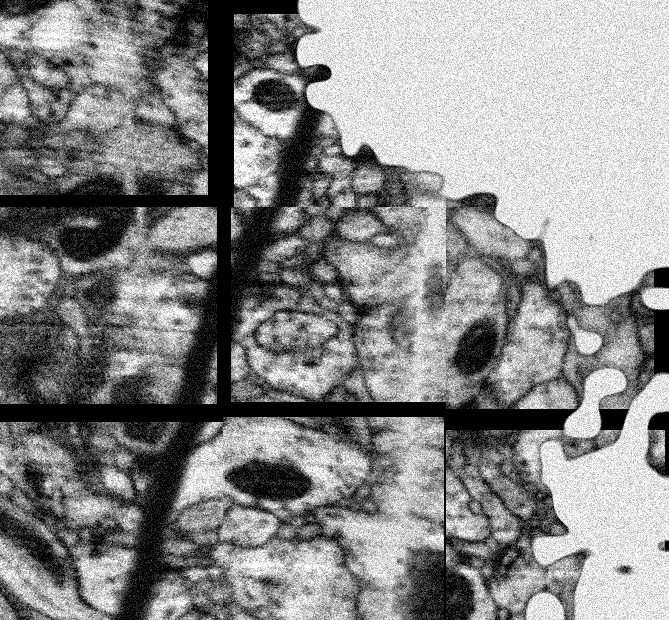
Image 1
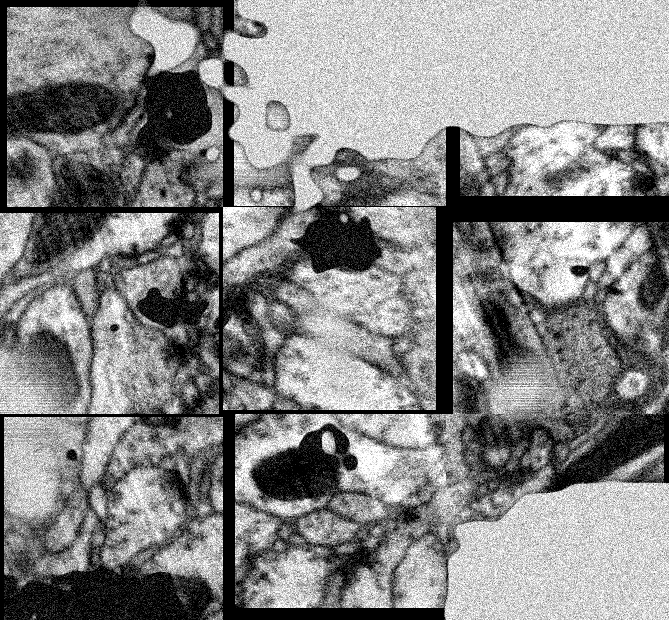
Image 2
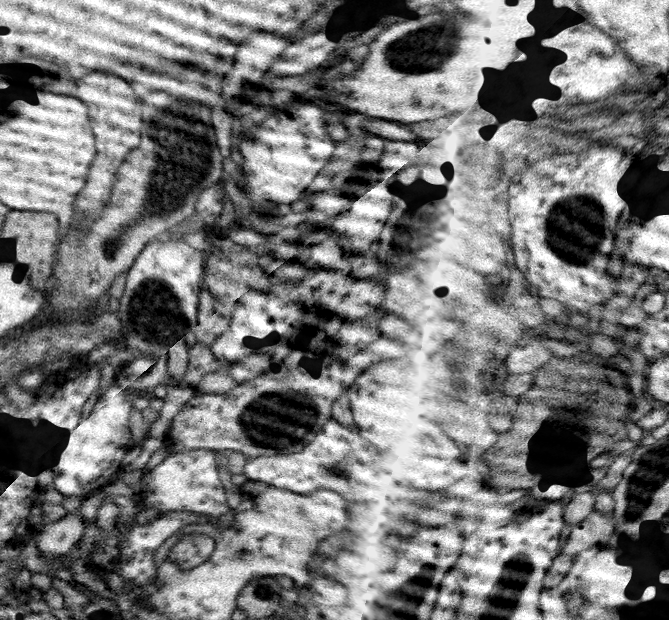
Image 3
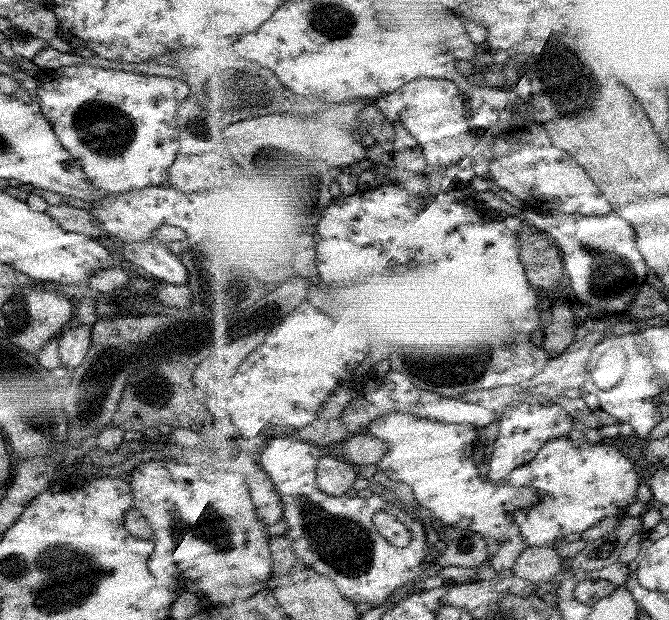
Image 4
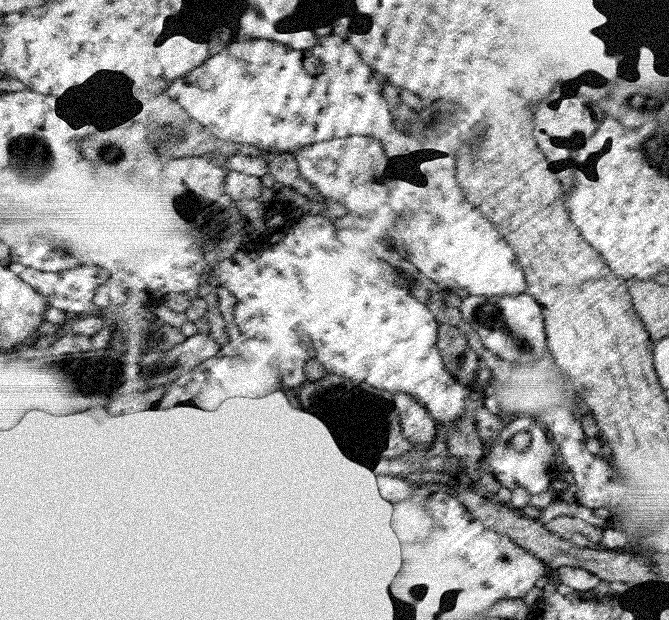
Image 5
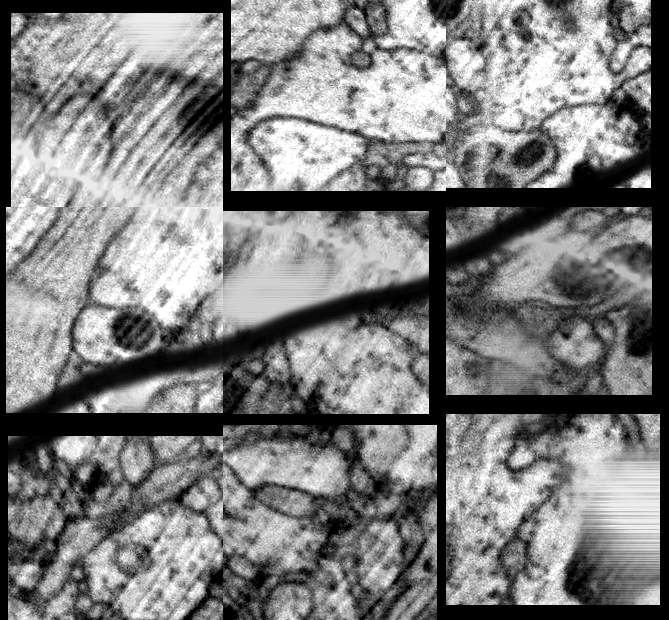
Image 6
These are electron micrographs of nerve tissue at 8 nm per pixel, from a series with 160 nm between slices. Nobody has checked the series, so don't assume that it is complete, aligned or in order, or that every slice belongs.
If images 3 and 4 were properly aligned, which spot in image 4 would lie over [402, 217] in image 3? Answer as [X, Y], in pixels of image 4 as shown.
[309, 174]

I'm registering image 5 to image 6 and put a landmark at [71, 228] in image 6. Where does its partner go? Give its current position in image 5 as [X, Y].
[549, 220]

